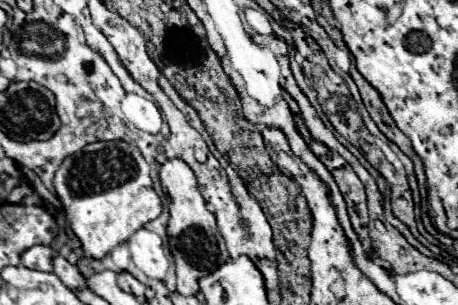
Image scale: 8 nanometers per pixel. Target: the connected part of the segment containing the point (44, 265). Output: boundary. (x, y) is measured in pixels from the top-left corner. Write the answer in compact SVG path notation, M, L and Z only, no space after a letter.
M35 245L35 247L29 247L27 251L23 251L21 265L27 269L35 269L35 271L51 271L51 257L53 255L55 253L51 247Z

